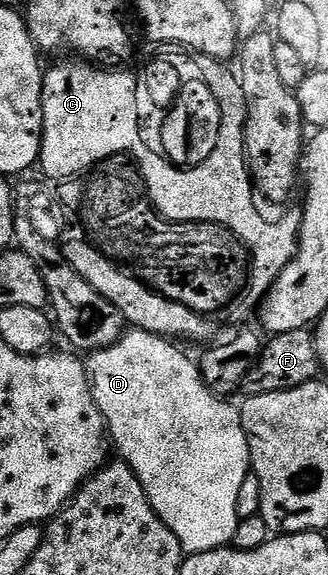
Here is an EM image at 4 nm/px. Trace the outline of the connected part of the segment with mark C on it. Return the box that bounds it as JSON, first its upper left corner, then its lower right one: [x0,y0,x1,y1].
[40,59,302,297]

